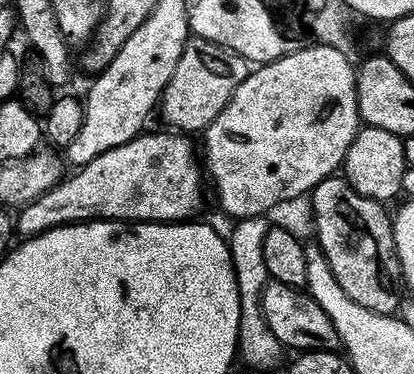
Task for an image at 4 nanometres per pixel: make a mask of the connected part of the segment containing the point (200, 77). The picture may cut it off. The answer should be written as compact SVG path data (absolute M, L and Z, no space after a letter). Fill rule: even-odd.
M189 37L182 60L178 60L178 68L174 68L174 76L170 76L170 84L166 84L164 94L160 97L158 114L177 131L203 132L216 119L218 112L226 108L230 96L249 73L250 63L234 51L205 38Z

